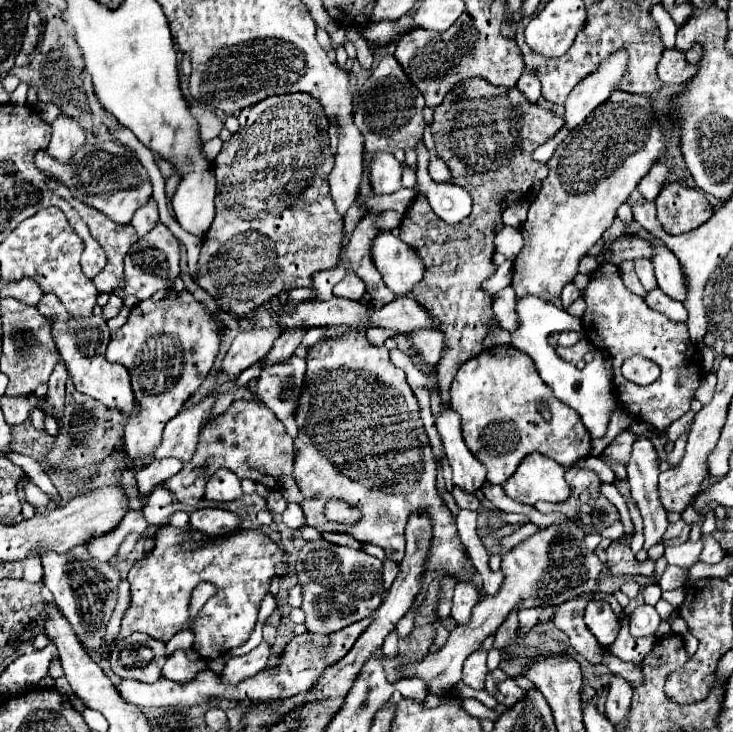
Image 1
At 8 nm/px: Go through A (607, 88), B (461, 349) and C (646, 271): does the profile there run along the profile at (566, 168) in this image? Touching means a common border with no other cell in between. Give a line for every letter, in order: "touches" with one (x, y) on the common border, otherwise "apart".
A: touches (595, 109)
B: touches (548, 172)
C: apart

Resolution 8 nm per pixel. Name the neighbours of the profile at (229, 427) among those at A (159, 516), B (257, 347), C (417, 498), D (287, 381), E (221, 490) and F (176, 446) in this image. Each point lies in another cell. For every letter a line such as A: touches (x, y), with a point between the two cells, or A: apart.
A: touches (169, 491)
B: apart
C: touches (292, 467)
D: touches (276, 416)
E: touches (216, 471)
F: touches (196, 447)

